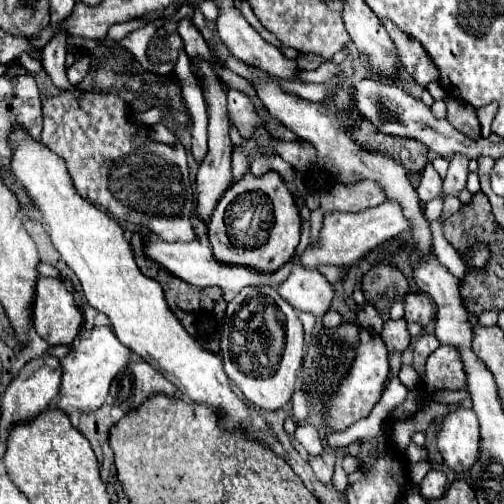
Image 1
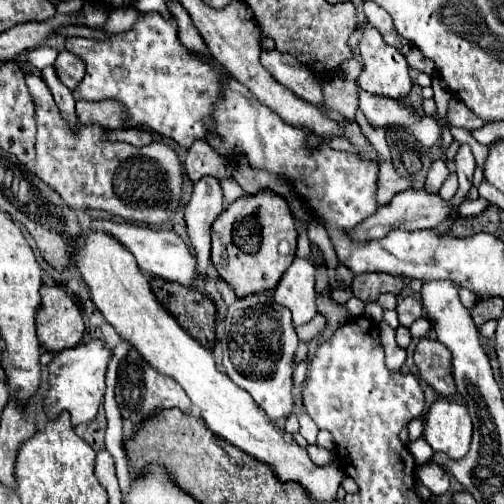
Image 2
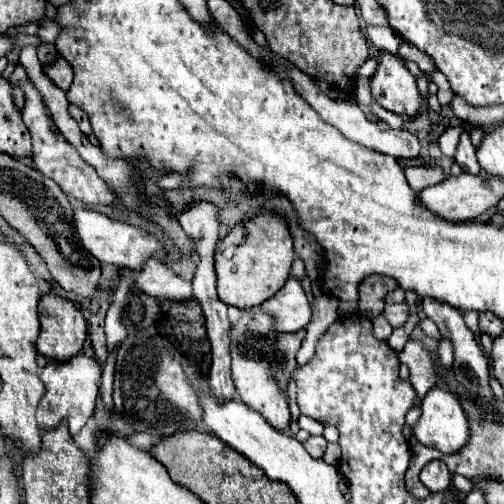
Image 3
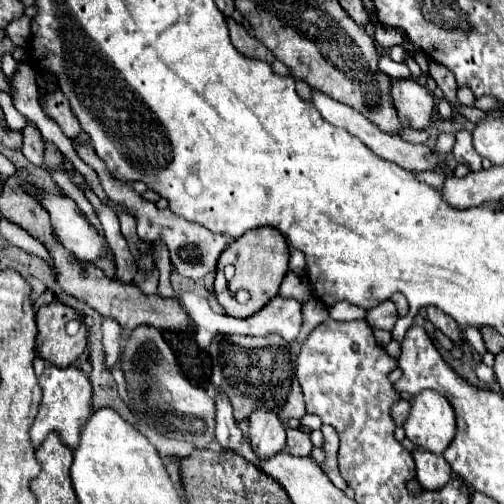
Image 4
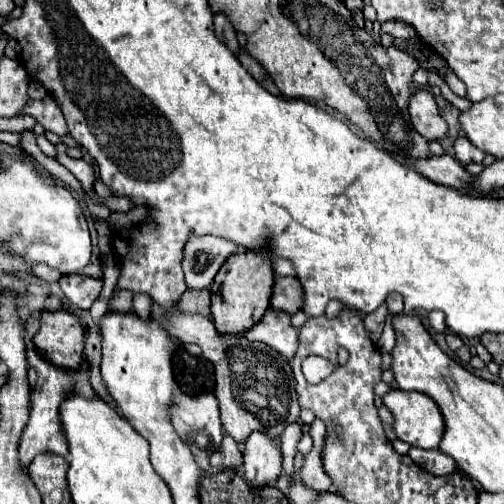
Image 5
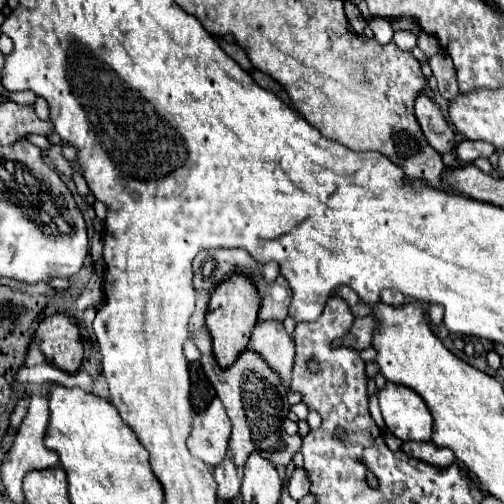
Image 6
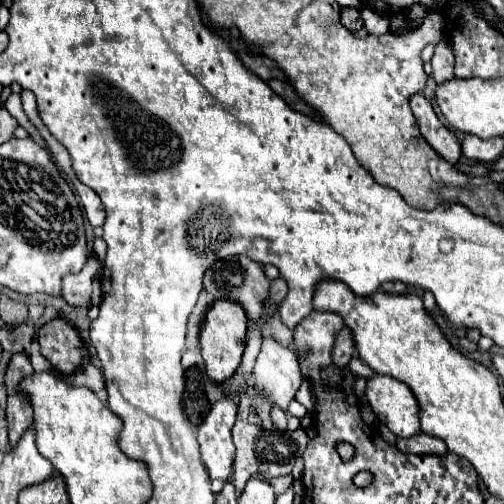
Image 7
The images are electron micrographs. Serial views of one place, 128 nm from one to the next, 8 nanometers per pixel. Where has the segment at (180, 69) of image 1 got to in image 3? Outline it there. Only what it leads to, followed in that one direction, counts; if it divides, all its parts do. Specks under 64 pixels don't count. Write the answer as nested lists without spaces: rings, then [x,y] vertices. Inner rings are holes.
[[[166,174],[166,176],[160,176],[156,180],[156,186],[158,188],[178,188],[182,182],[184,182],[182,176],[178,176],[178,174]]]

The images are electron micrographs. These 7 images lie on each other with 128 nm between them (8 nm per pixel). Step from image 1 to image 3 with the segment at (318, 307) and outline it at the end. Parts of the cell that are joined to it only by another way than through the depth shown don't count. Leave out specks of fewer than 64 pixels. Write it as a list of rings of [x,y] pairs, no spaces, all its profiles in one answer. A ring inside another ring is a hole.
[[[292,276],[278,290],[278,294],[260,306],[260,310],[274,318],[276,332],[298,332],[300,328],[306,328],[312,318],[310,302],[300,286],[300,280]]]

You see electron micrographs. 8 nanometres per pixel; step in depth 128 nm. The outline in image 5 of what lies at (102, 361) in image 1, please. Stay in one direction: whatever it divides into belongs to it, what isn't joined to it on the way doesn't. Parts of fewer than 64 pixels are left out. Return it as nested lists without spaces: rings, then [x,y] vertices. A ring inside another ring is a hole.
[[[36,352],[28,354],[28,364],[38,372],[38,382],[36,382],[34,392],[32,392],[30,420],[28,420],[28,424],[26,424],[24,432],[22,432],[20,446],[18,446],[18,460],[20,460],[20,468],[24,468],[24,470],[34,460],[34,456],[44,454],[44,452],[68,458],[68,444],[66,444],[64,432],[60,428],[60,412],[58,412],[58,408],[60,408],[62,400],[72,392],[72,380],[70,380],[70,376],[64,370],[54,368],[54,364],[46,362]]]

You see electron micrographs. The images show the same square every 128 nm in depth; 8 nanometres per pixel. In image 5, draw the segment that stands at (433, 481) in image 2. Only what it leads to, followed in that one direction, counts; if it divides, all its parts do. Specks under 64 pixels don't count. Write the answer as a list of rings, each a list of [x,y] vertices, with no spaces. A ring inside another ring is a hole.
[[[410,448],[408,456],[420,464],[424,470],[428,470],[434,476],[448,476],[456,470],[456,464],[452,456],[446,456],[440,450],[424,450],[424,448]]]

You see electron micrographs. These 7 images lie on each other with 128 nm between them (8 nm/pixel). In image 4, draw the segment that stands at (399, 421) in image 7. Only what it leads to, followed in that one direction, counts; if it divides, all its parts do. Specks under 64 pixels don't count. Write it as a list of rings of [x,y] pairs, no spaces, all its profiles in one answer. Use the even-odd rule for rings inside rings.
[[[424,390],[416,394],[410,400],[410,414],[404,422],[404,432],[418,448],[442,454],[456,432],[452,406],[438,392]]]

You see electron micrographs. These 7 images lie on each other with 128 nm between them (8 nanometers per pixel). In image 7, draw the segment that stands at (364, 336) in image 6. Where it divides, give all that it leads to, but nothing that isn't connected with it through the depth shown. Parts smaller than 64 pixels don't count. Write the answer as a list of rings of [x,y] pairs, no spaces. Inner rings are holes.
[[[342,328],[336,334],[334,340],[334,348],[332,348],[332,366],[334,368],[344,368],[354,352],[354,340],[352,340],[352,332],[348,328]]]

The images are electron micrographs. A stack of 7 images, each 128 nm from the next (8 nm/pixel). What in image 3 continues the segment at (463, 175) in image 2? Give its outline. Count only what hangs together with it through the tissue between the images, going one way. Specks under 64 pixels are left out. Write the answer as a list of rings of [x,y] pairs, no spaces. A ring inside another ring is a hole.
[[[466,130],[460,136],[460,144],[458,144],[458,150],[456,150],[454,158],[462,166],[464,172],[470,172],[470,174],[478,174],[480,172],[480,166],[478,166],[478,160],[476,160],[476,148],[472,146],[470,134]]]

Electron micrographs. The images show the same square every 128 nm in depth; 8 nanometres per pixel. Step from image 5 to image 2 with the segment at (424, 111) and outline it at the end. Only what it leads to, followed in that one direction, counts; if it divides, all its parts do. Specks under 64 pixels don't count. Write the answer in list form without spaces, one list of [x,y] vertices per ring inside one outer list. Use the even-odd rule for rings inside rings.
[[[366,24],[362,28],[362,40],[360,40],[358,48],[360,48],[360,58],[364,62],[364,72],[358,78],[360,88],[364,88],[370,94],[392,98],[392,100],[406,98],[406,94],[412,88],[412,78],[410,78],[410,66],[408,66],[406,58],[400,54],[400,50],[386,44],[382,40],[382,36],[376,32],[376,28],[372,28],[370,24]]]

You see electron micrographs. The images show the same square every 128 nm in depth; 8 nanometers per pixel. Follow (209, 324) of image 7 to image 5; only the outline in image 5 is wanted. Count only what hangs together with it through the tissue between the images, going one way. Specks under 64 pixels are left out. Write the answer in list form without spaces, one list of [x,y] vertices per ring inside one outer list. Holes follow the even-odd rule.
[[[242,252],[220,268],[212,284],[212,320],[220,334],[242,334],[260,322],[270,304],[274,284],[272,262],[266,252]]]

